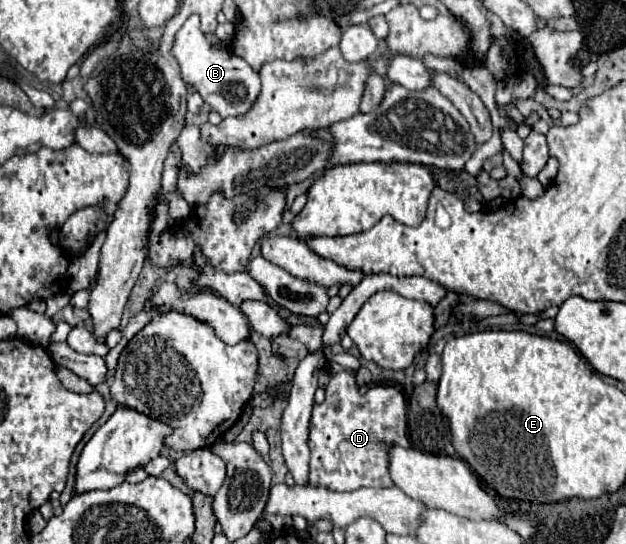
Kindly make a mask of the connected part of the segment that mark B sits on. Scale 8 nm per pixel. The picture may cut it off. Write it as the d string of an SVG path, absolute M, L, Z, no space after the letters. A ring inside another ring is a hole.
M189 17L187 23L175 37L175 47L171 51L181 67L183 81L197 89L205 103L211 105L223 119L225 117L241 117L245 115L259 97L261 83L257 71L253 71L241 57L231 55L227 49L213 47L209 37L205 37L199 29L199 17Z

